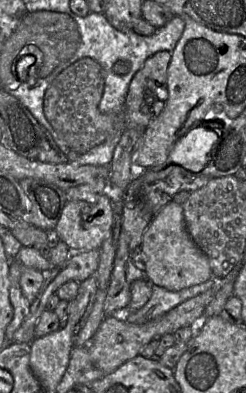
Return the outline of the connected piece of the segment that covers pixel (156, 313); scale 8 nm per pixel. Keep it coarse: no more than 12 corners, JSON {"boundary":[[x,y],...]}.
{"boundary":[[215,280],[171,292],[154,285],[152,296],[135,312],[117,310],[112,316],[145,324],[212,288]]}

